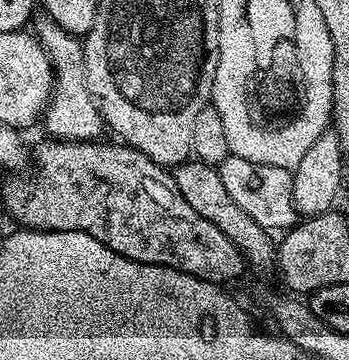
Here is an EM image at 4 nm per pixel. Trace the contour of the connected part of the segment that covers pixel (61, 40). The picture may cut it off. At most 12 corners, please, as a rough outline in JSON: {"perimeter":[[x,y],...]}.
{"perimeter":[[48,16],[35,37],[53,64],[50,139],[92,142],[103,119],[78,35]]}

